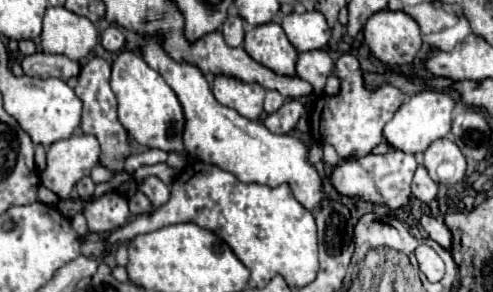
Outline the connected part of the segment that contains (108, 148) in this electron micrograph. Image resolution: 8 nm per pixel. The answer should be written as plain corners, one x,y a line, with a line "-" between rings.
97,56
91,58
83,66
83,70
77,78
75,94
83,100
81,130
85,134
97,136
97,140
101,142
101,166
105,166
109,170
121,170
127,156
129,156
129,140
127,140
127,130
117,120
117,100
115,100
115,94
109,86
109,76
111,76
109,62
103,58
97,58

